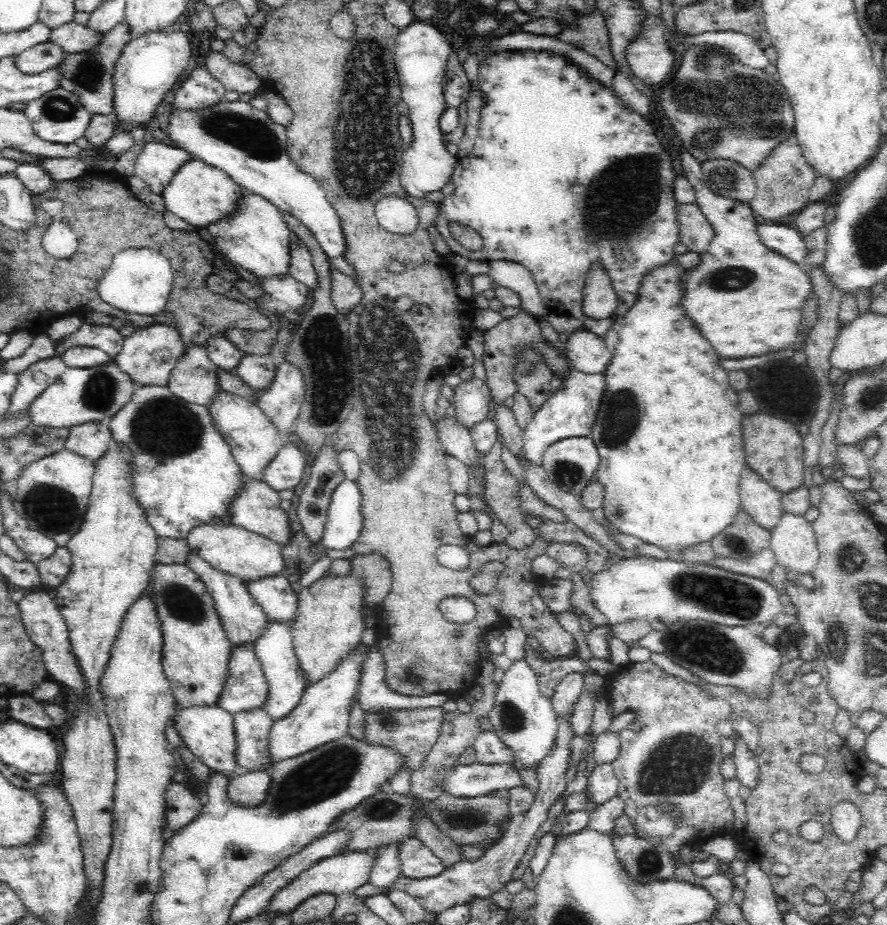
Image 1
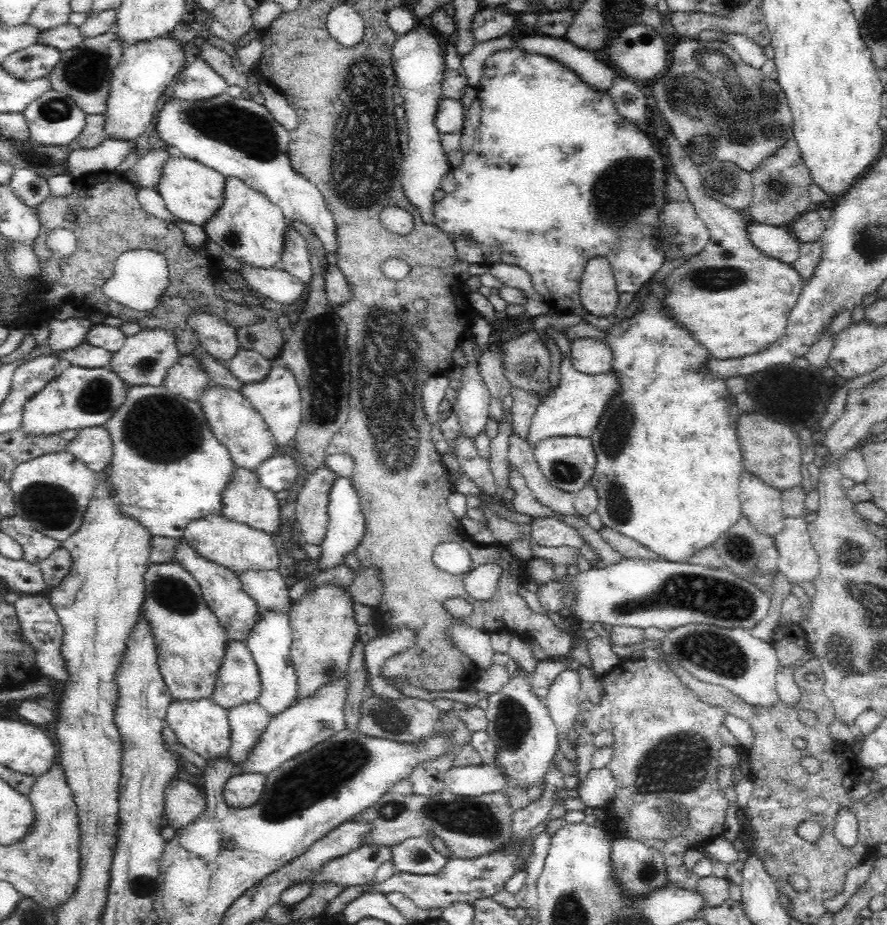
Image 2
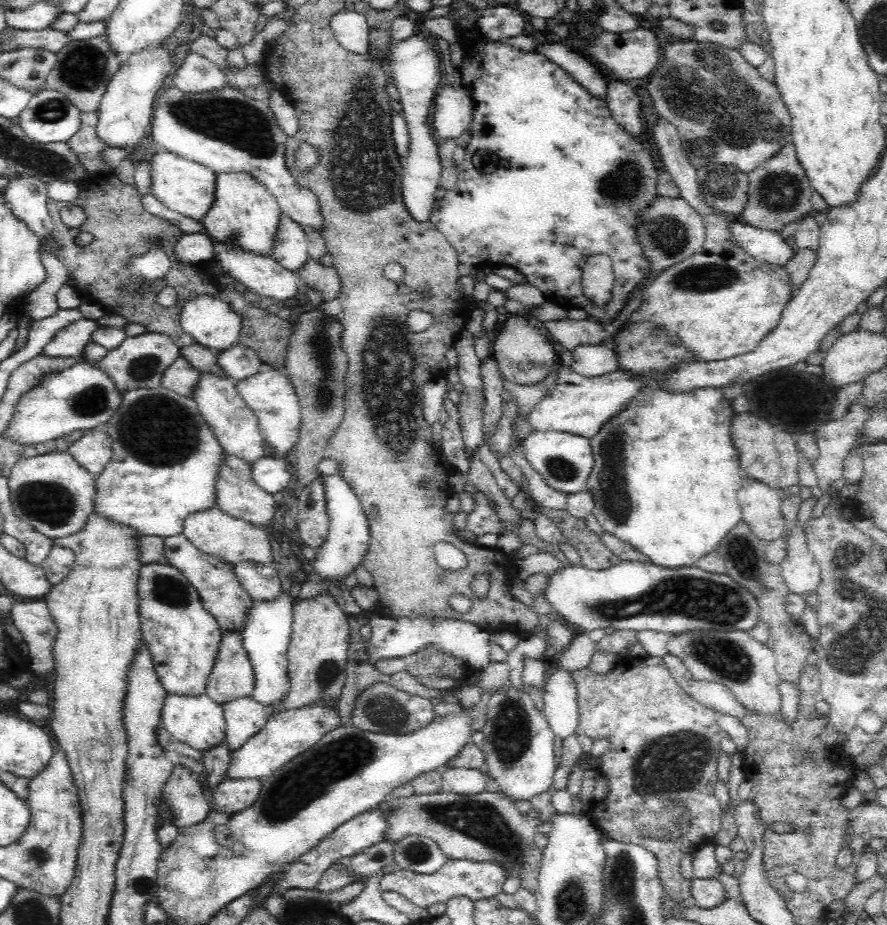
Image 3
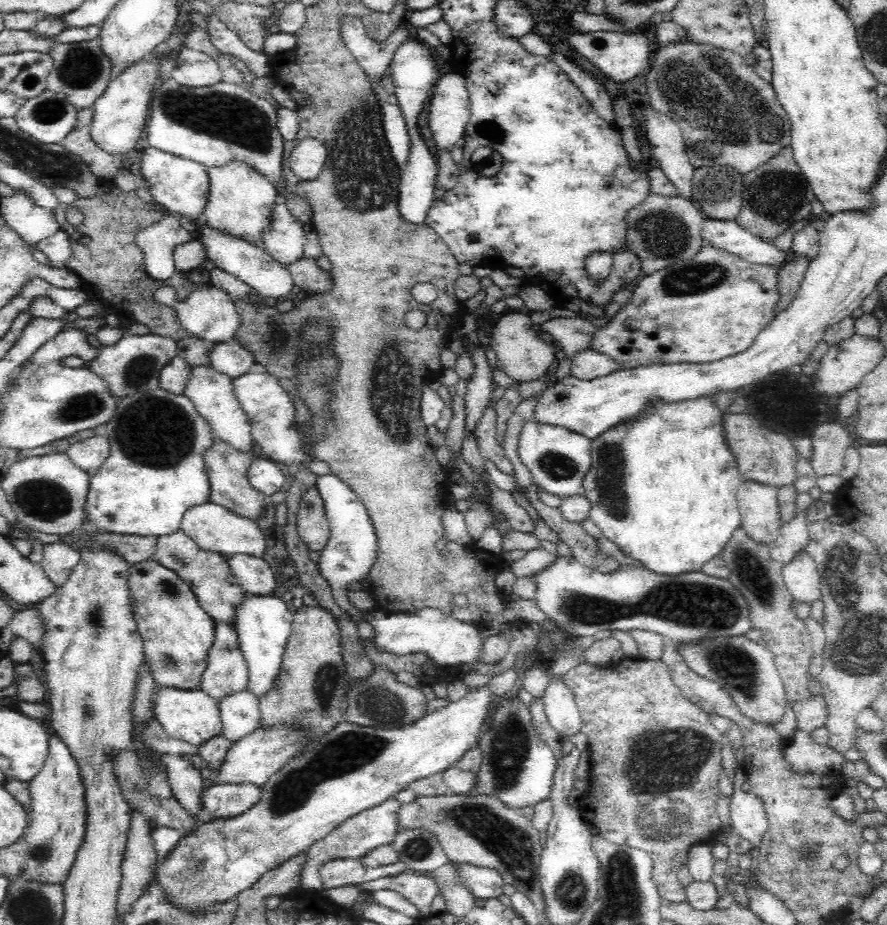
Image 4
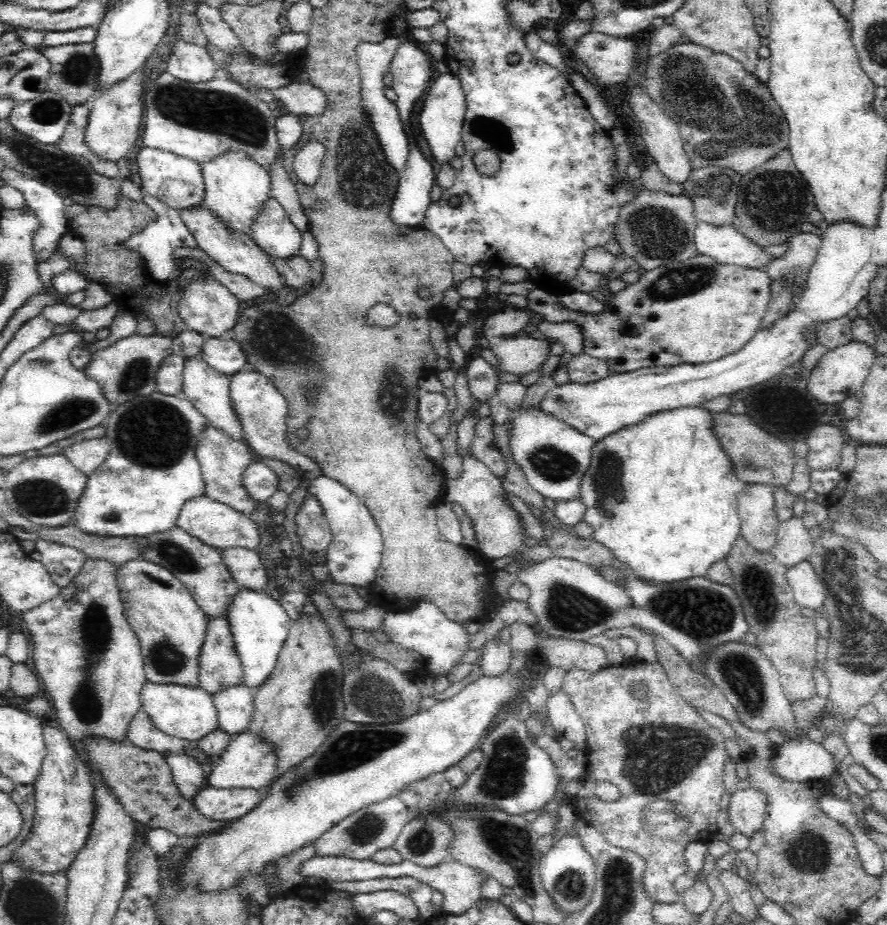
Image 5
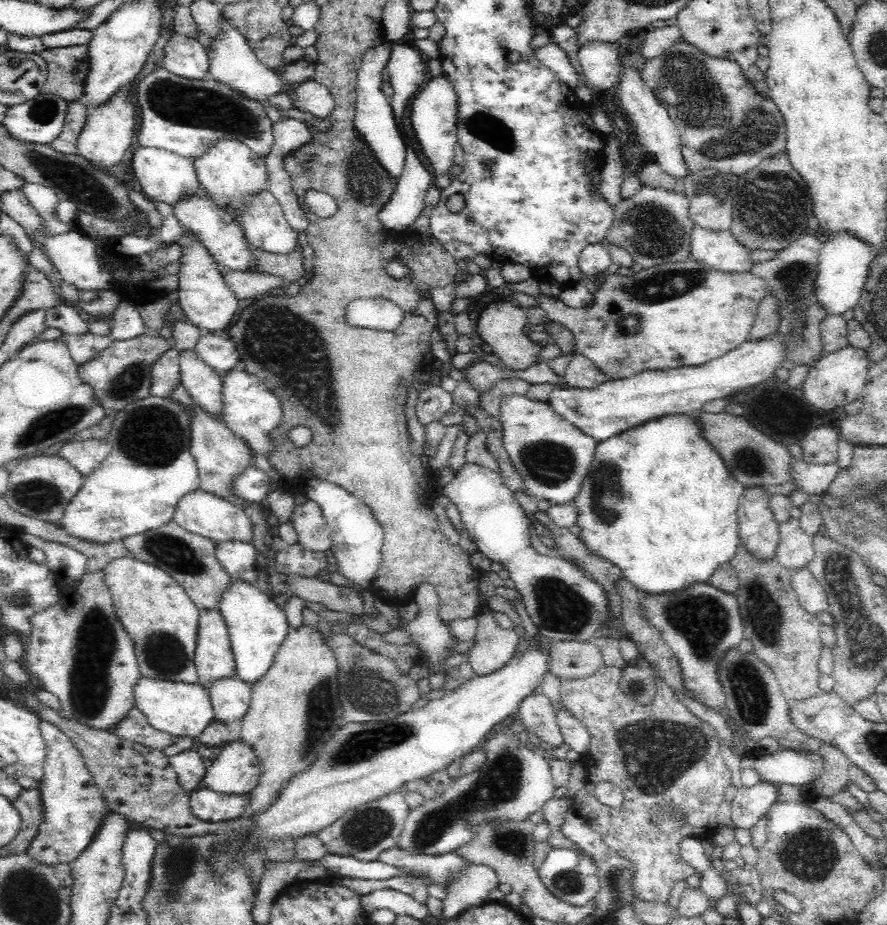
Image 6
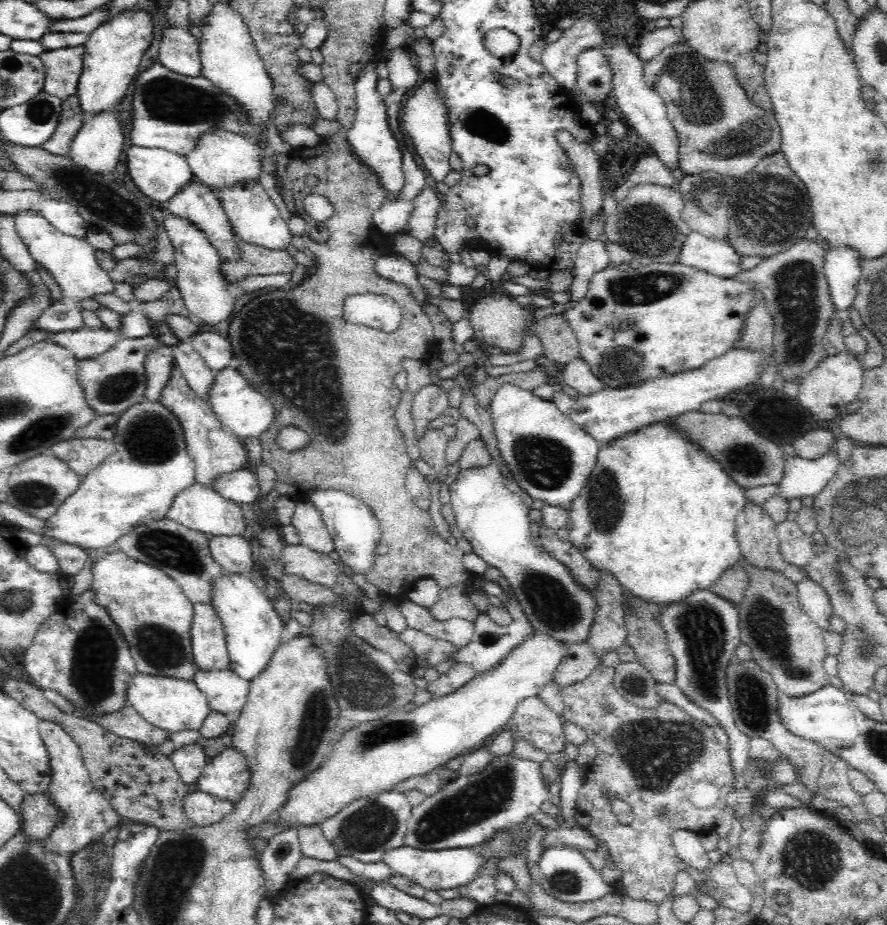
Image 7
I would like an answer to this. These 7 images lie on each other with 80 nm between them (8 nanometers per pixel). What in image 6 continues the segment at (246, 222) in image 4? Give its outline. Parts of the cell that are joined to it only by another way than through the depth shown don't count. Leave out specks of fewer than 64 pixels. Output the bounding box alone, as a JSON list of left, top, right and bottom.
[192,139,268,212]

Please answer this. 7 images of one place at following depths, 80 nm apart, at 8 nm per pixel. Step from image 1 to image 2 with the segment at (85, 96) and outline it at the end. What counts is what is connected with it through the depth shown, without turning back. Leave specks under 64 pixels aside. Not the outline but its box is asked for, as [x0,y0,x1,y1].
[47,30,124,115]

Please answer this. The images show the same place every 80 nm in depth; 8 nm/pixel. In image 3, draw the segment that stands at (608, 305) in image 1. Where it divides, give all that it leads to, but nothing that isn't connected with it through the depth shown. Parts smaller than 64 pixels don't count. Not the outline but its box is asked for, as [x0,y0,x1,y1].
[583,254,614,306]

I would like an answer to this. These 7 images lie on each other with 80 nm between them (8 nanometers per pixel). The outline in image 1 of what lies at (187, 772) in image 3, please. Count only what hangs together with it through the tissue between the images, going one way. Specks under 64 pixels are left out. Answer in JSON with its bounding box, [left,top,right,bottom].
[165,778,204,831]

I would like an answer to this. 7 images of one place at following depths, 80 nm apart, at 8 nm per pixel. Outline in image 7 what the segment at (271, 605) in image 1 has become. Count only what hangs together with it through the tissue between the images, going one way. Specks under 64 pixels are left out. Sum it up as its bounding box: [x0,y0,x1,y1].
[208,536,254,574]

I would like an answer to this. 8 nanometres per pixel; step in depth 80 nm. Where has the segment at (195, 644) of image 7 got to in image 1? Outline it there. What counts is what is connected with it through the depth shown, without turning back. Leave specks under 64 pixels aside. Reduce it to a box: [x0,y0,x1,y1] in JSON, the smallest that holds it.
[217,645,268,715]

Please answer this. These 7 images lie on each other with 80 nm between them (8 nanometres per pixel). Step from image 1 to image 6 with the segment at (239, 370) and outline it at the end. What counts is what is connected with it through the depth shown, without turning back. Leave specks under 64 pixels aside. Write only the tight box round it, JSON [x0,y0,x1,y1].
[194,332,240,376]

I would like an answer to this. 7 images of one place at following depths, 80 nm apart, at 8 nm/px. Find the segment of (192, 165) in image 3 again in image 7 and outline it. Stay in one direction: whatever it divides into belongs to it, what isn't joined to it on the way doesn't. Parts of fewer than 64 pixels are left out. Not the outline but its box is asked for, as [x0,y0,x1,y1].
[125,145,193,203]

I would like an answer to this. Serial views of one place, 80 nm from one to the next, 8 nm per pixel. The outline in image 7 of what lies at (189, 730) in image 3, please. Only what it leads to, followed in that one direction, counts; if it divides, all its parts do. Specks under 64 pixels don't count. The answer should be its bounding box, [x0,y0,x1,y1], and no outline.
[125,670,211,732]

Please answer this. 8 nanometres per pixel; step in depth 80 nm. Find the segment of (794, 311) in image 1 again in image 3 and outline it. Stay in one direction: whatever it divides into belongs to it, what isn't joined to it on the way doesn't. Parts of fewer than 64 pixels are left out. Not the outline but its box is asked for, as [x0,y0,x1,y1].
[600,118,792,362]

